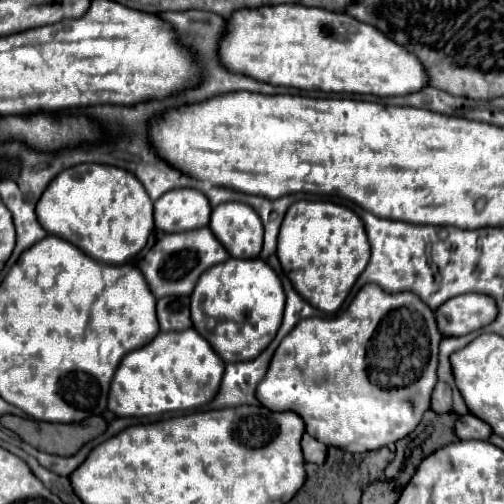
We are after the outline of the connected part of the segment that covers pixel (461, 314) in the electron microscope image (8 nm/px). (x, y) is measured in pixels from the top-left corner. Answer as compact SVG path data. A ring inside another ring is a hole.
M465 293L445 301L435 315L441 333L457 337L489 325L497 317L497 305L489 295Z

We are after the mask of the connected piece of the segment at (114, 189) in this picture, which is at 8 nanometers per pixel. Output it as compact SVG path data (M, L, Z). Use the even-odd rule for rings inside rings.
M83 163L61 171L37 203L37 219L49 235L73 241L97 261L121 265L137 255L153 231L153 201L133 173L113 167Z

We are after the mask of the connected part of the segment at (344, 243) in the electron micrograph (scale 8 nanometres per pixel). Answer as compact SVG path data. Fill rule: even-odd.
M297 201L283 219L277 257L295 291L315 309L335 313L369 261L369 241L363 221L347 207L329 201Z

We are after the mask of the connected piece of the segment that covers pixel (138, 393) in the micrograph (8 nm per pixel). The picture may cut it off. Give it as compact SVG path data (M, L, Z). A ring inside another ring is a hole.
M193 327L159 333L149 345L123 357L111 381L109 411L117 417L143 417L201 407L215 397L223 371L225 363L221 357L217 357L211 345Z

